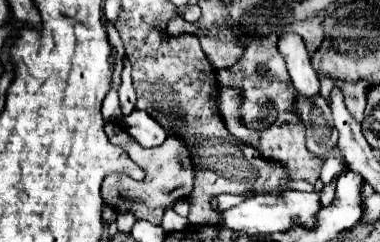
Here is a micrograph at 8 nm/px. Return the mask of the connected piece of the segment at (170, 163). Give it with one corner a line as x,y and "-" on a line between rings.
106,123
106,135
112,145
122,147
128,157
144,169
146,177
142,181
134,181
128,175
110,175
102,183
102,197
108,207
112,207
116,213
132,213
136,219
144,219
152,225
160,225
162,215
166,209
174,205
174,201
188,197
194,185
194,171
192,171
192,161
190,161
190,151
184,145
180,137
168,137
160,147
154,149
144,149
138,143
130,139
130,135
124,131
122,125
118,123

